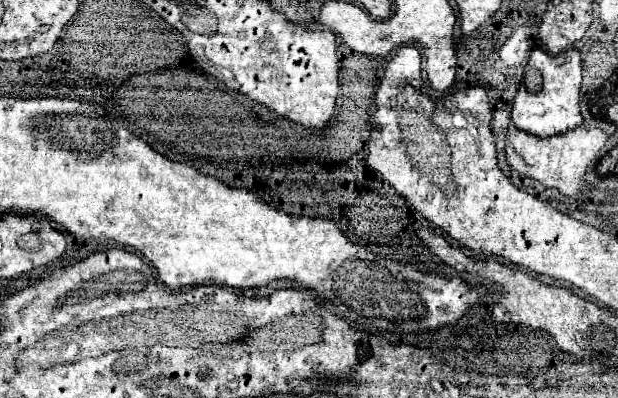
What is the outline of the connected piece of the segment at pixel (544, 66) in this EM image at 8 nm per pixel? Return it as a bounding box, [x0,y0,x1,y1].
[513,48,583,138]

